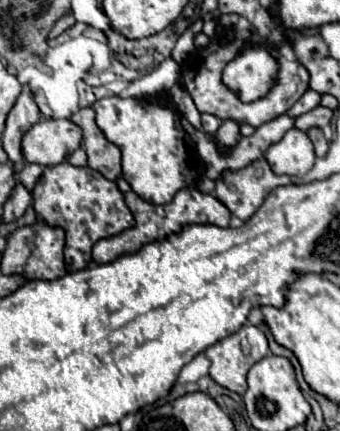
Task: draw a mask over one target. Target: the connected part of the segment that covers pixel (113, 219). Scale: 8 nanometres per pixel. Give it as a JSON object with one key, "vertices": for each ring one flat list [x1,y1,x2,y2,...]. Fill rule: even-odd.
{"vertices":[[69,162,43,168,33,190,33,208,49,226,65,230,65,266,69,272,83,270,91,262,91,248,103,238,111,238,135,226,135,218,125,204,123,192,103,174,87,168,77,168]]}

